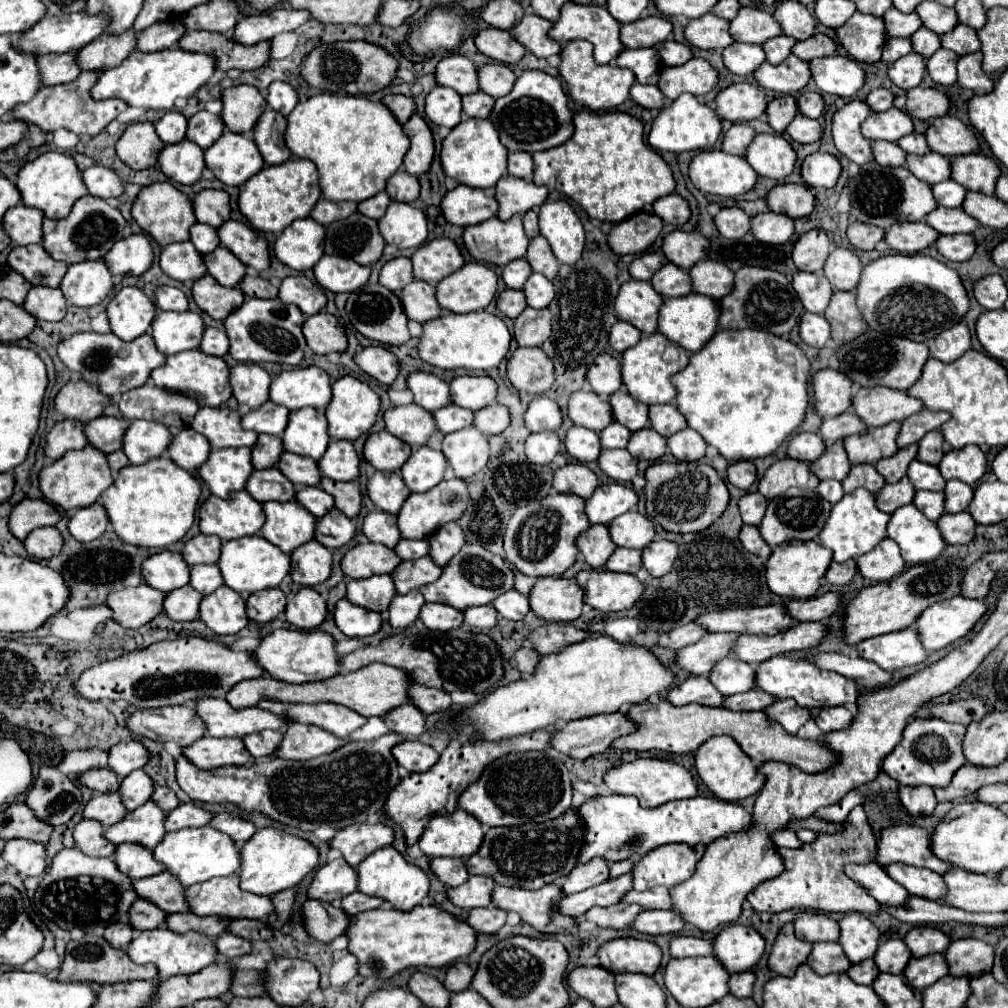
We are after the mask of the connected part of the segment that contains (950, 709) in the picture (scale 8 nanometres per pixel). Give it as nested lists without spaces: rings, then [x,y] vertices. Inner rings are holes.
[[[978,698],[958,700],[958,702],[950,702],[950,704],[932,706],[932,716],[934,718],[958,722],[958,724],[964,724],[964,726],[970,724],[970,722],[974,722],[974,720],[982,720],[984,714],[986,714],[984,702],[978,700]]]

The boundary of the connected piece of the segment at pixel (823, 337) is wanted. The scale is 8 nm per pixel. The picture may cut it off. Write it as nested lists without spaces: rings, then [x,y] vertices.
[[[806,312],[800,320],[800,338],[812,348],[824,348],[830,338],[830,322],[822,314]]]

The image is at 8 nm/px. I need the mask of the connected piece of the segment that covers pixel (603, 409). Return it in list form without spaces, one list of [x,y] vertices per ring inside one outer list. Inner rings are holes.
[[[578,390],[574,396],[570,396],[568,416],[576,426],[584,426],[594,432],[602,432],[614,420],[610,402],[586,390]]]

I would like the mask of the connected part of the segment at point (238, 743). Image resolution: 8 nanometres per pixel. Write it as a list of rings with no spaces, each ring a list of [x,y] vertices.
[[[202,736],[190,746],[182,748],[182,756],[194,766],[198,766],[200,770],[214,770],[220,766],[228,766],[228,764],[216,764],[216,762],[238,762],[242,766],[254,762],[254,758],[246,754],[242,740],[234,740],[234,738]]]

